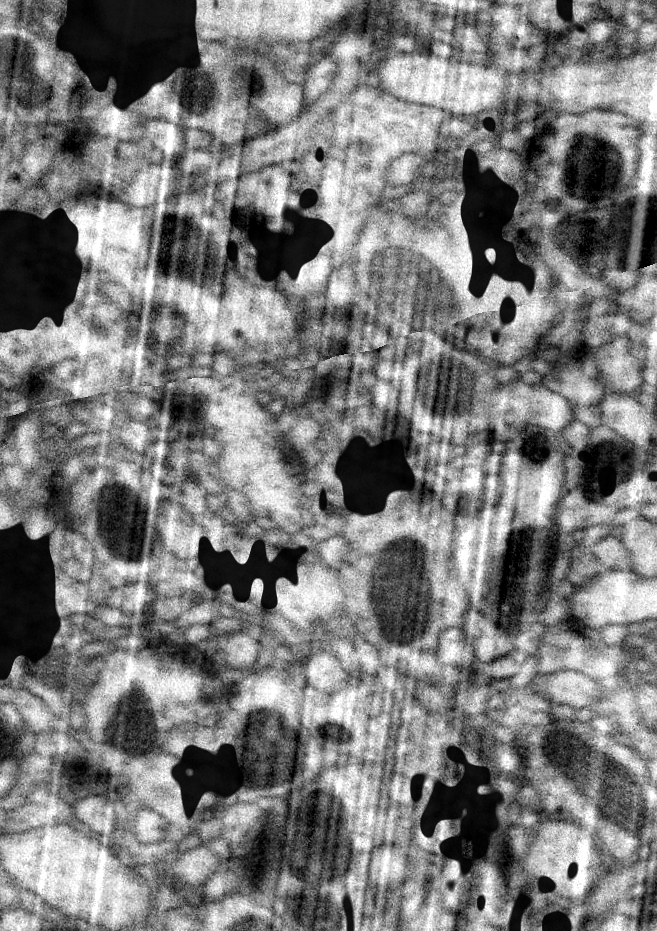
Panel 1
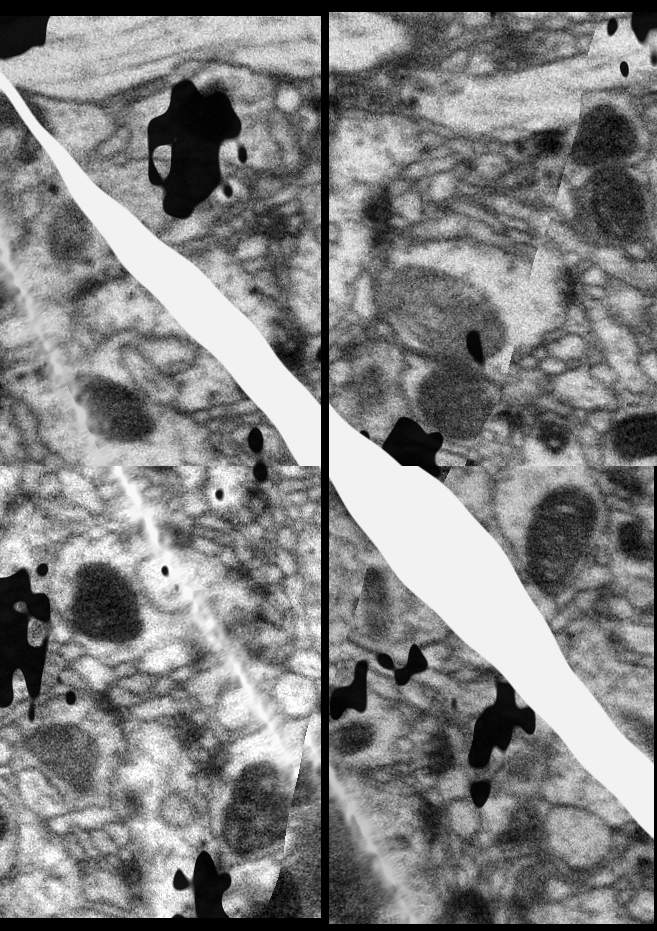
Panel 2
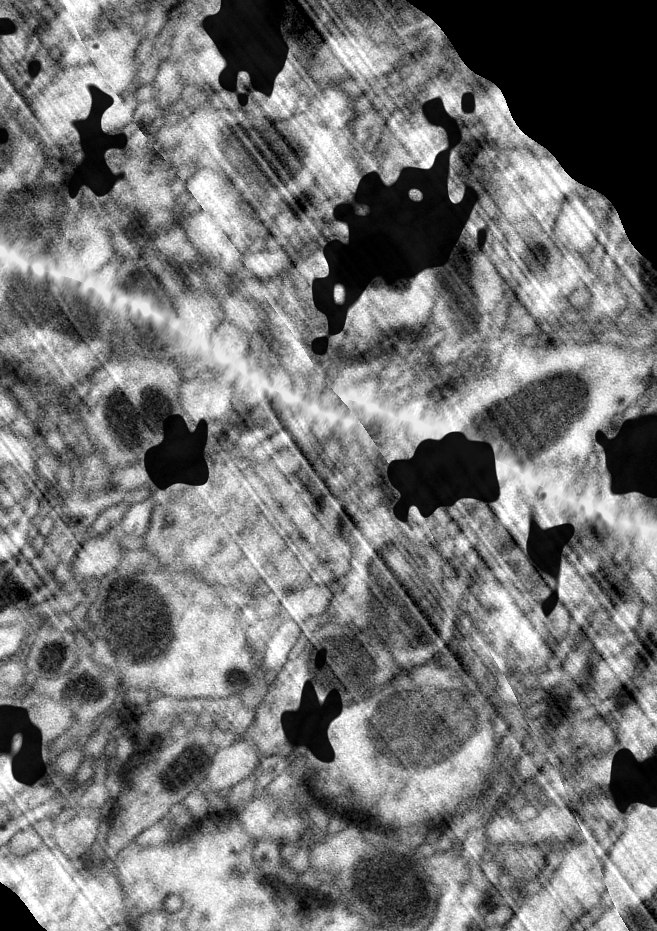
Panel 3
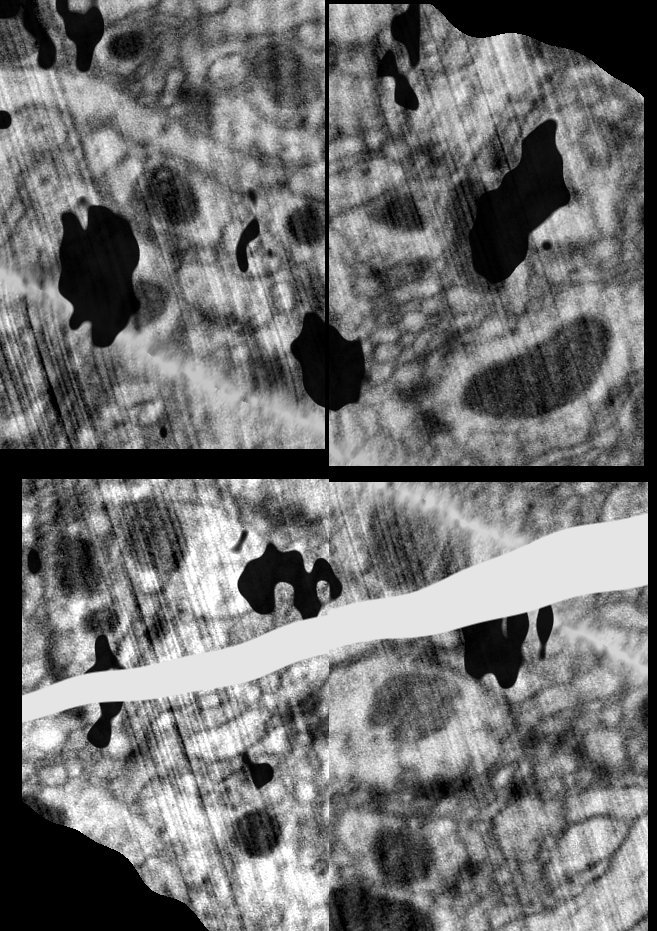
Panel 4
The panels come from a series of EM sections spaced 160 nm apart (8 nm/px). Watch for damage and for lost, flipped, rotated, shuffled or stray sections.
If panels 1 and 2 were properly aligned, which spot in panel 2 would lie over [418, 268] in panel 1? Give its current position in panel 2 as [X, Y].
[439, 285]

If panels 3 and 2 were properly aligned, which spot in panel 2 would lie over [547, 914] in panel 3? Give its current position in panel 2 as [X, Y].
[508, 105]

